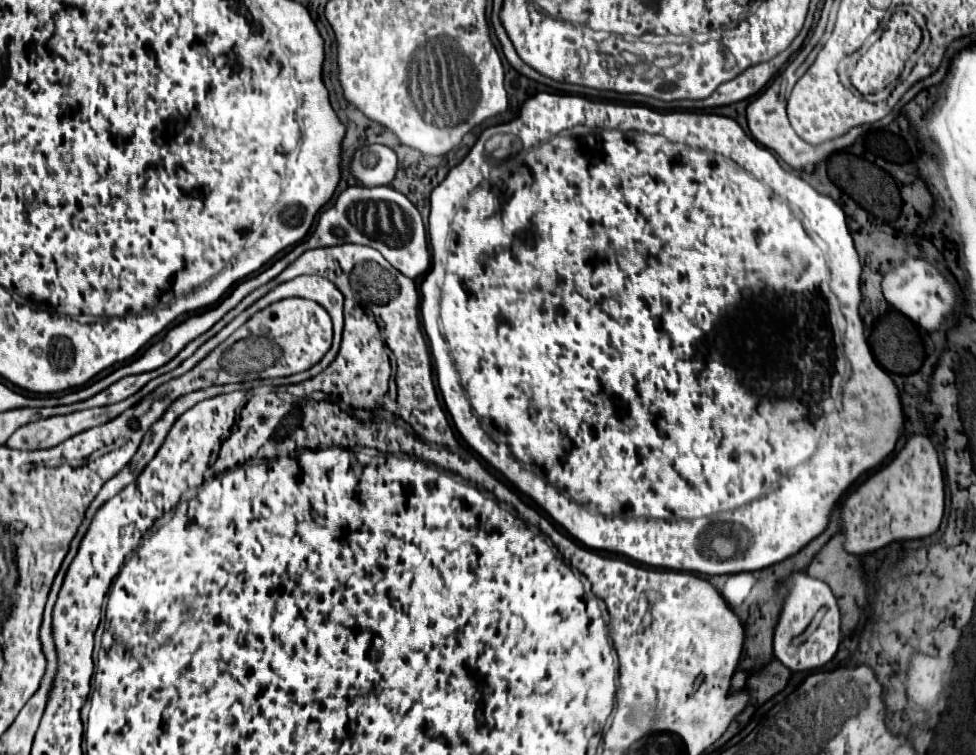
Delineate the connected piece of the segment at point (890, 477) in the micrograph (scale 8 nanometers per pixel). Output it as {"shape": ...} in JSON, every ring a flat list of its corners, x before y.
{"shape":[[911,435,905,447,883,469,873,473,843,507,845,549,849,553,871,553,893,541,923,539,933,535,943,519,943,471,937,449,925,435]]}

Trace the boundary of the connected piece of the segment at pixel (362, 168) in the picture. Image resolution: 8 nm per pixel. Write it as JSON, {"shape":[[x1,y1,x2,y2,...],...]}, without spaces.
{"shape":[[365,145,355,151,351,173,367,187,389,185,397,173,397,155,385,145]]}

